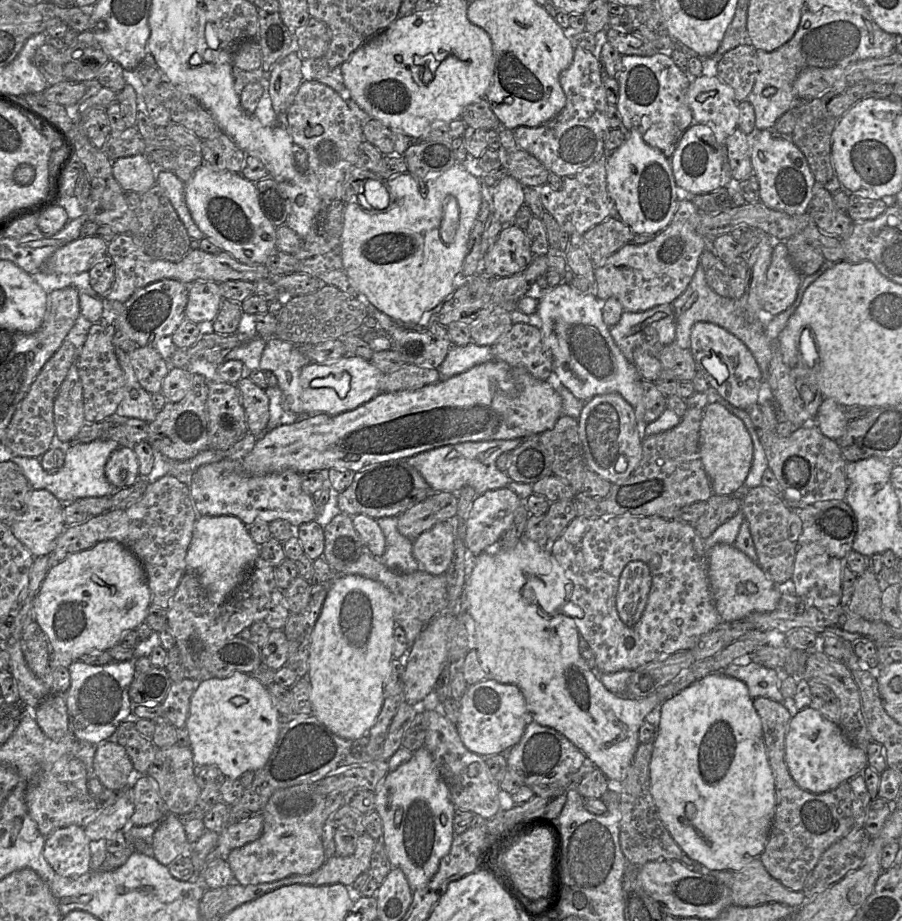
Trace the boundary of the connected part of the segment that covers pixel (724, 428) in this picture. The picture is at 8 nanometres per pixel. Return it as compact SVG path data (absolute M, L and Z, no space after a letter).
M719 403L708 404L703 409L699 451L713 494L738 495L743 489L753 461L753 442L743 421Z

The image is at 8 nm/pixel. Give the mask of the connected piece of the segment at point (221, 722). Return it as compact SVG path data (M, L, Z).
M234 672L226 678L210 678L197 682L185 724L195 765L215 766L221 777L227 779L239 779L246 771L260 770L267 763L278 740L281 728L279 715L267 687L251 674Z

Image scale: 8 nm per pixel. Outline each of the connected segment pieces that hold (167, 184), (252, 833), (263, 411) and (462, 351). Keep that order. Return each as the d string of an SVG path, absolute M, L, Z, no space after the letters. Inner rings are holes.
M156 170L156 183L163 189L191 239L202 240L205 236L194 222L185 201L184 183L174 171Z
M255 814L240 822L230 822L219 833L217 848L220 858L226 858L235 849L258 839L263 831L263 817Z
M243 376L237 382L237 388L245 410L248 432L255 435L261 434L270 419L270 404L267 394L248 376Z
M470 342L465 346L452 345L437 369L442 378L450 378L491 360L494 360L492 347Z

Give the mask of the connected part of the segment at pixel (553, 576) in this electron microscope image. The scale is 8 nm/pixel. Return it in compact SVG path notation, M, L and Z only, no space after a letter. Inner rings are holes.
M522 537L518 544L509 550L499 551L499 550L487 550L481 554L472 557L470 555L470 568L468 578L465 584L466 591L466 612L469 613L474 621L474 648L477 651L478 658L488 674L488 677L496 680L497 682L504 684L516 685L524 695L527 710L531 713L533 720L538 724L543 726L548 726L562 735L564 735L568 740L570 740L579 750L581 750L586 756L588 762L592 763L597 769L599 769L605 777L612 783L618 784L624 780L627 775L628 769L634 757L635 751L639 745L638 741L638 730L645 721L645 716L652 711L655 707L661 706L661 704L690 686L694 682L702 679L703 677L714 673L723 671L725 668L733 664L733 661L747 654L752 653L754 650L762 647L766 644L766 634L765 631L760 631L753 629L747 632L744 636L735 640L731 644L727 645L719 653L709 656L703 660L695 661L695 663L688 669L681 671L672 681L659 688L655 693L647 696L645 698L628 698L625 695L617 695L606 689L606 687L601 683L598 673L591 669L584 658L580 654L579 649L579 632L573 618L567 616L563 608L567 602L569 602L572 593L572 582L566 577L564 569L558 563L558 561L552 556L548 548L541 547L536 542Z

